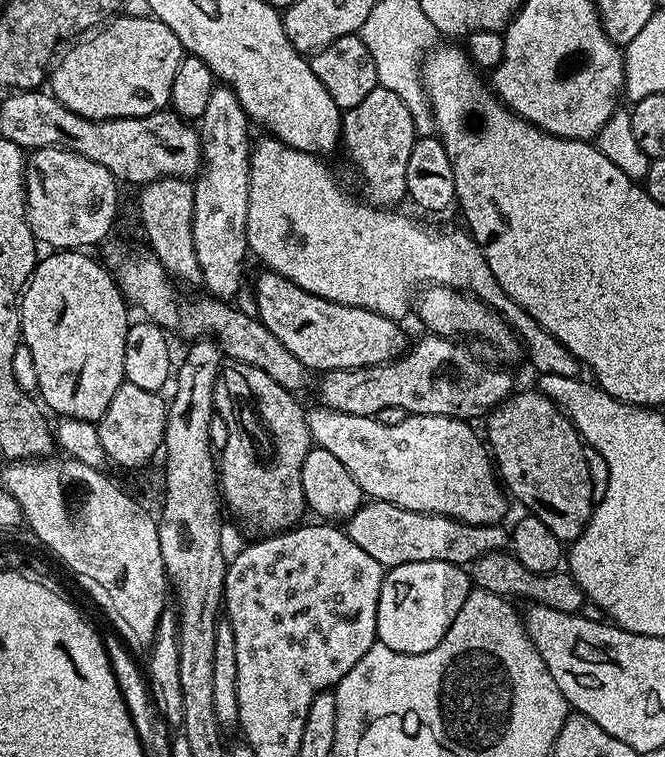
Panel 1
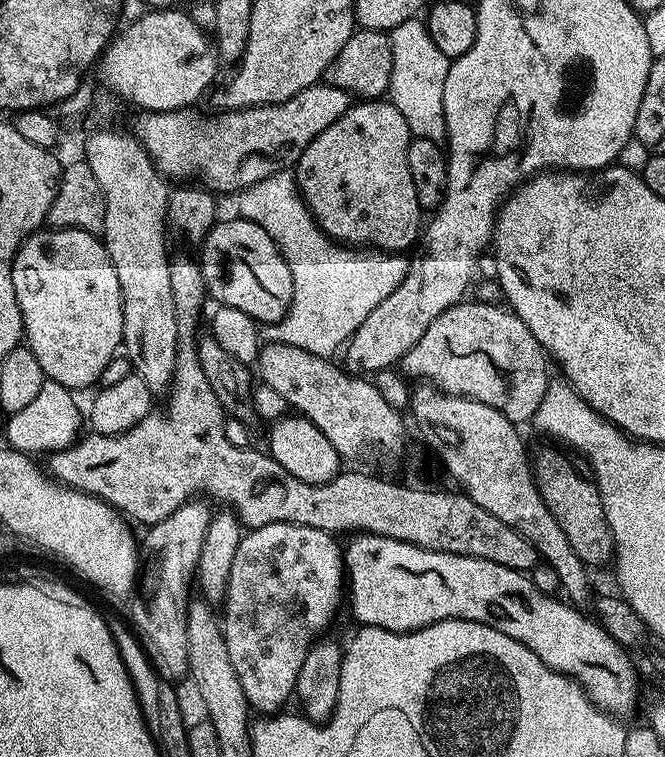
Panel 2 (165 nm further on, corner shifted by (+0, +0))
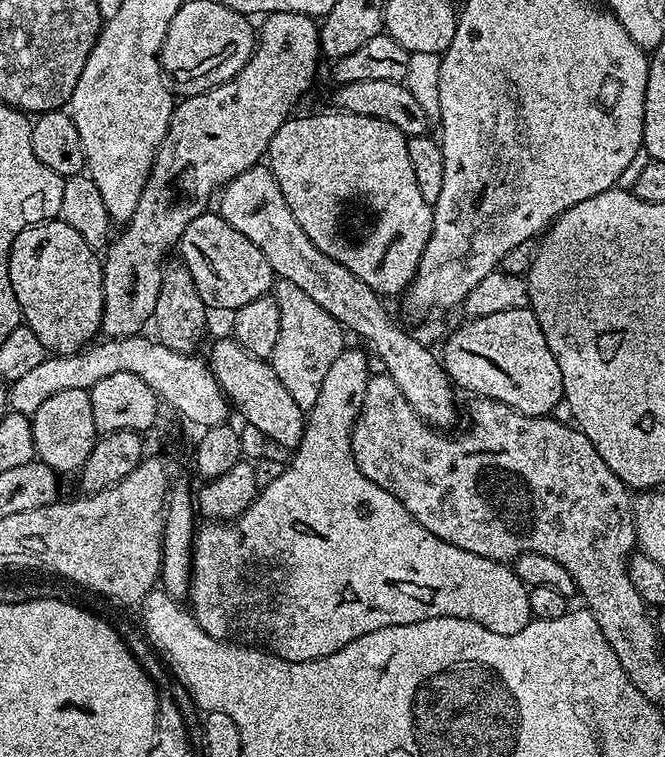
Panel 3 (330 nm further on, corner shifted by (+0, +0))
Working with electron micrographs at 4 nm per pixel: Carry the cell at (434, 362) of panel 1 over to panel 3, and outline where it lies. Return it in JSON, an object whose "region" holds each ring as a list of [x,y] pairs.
{"region":[[[531,308],[501,310],[498,314],[486,314],[465,321],[461,328],[453,327],[449,331],[442,344],[444,373],[457,389],[465,388],[476,398],[497,400],[527,416],[546,416],[555,413],[556,407],[561,407],[564,398],[562,370],[558,370],[558,362],[554,354],[550,354],[546,334],[542,334],[542,326],[538,326],[538,318]]]}

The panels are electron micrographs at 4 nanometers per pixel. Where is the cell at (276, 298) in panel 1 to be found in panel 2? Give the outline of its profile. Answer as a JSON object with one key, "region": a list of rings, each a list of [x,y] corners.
{"region":[[[243,218],[235,219],[221,219],[213,224],[199,245],[198,263],[207,295],[211,299],[213,296],[217,305],[234,306],[234,310],[250,314],[257,325],[276,324],[288,315],[294,294],[290,266],[286,266],[286,258],[282,258],[278,246],[262,226]]]}

